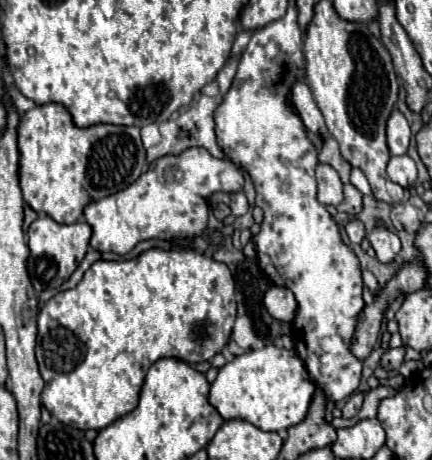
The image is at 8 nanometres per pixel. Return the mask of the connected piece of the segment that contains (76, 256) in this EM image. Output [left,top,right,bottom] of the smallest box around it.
[27,215,93,291]

